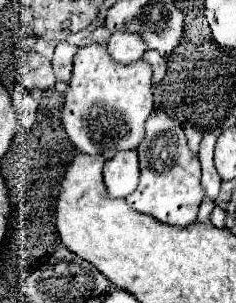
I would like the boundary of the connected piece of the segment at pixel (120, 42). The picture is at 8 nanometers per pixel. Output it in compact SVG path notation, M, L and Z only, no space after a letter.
M113 32L107 42L107 50L115 62L131 64L131 62L137 62L147 48L145 48L145 42L141 40L141 36L137 36L137 34Z

